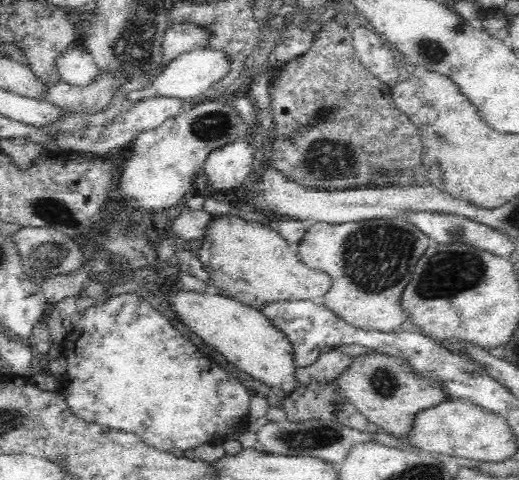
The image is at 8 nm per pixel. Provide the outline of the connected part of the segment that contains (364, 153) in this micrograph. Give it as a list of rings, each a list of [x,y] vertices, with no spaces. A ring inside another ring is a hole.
[[[327,19],[328,25],[323,27],[317,35],[314,36],[311,47],[301,55],[294,57],[286,64],[282,64],[279,75],[272,79],[269,87],[268,111],[271,114],[272,125],[271,132],[273,139],[269,139],[268,135],[261,137],[260,144],[265,147],[265,151],[259,153],[259,157],[263,158],[263,170],[268,169],[278,171],[288,182],[296,183],[303,187],[310,187],[317,191],[351,191],[363,188],[392,188],[395,175],[405,175],[409,171],[413,171],[421,166],[421,154],[423,154],[423,145],[419,138],[417,126],[408,118],[408,116],[400,111],[392,97],[392,86],[382,83],[365,65],[361,63],[359,56],[355,54],[353,46],[353,36],[349,33],[349,29],[345,25],[341,25],[339,21]]]

